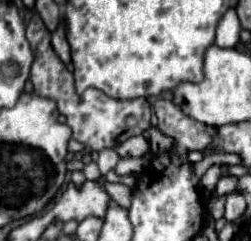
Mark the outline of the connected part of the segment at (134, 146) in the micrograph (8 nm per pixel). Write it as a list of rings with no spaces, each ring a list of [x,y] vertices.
[[[133,136],[129,140],[125,140],[125,144],[117,146],[117,154],[121,158],[131,158],[131,156],[143,156],[147,152],[149,144],[143,136]]]

